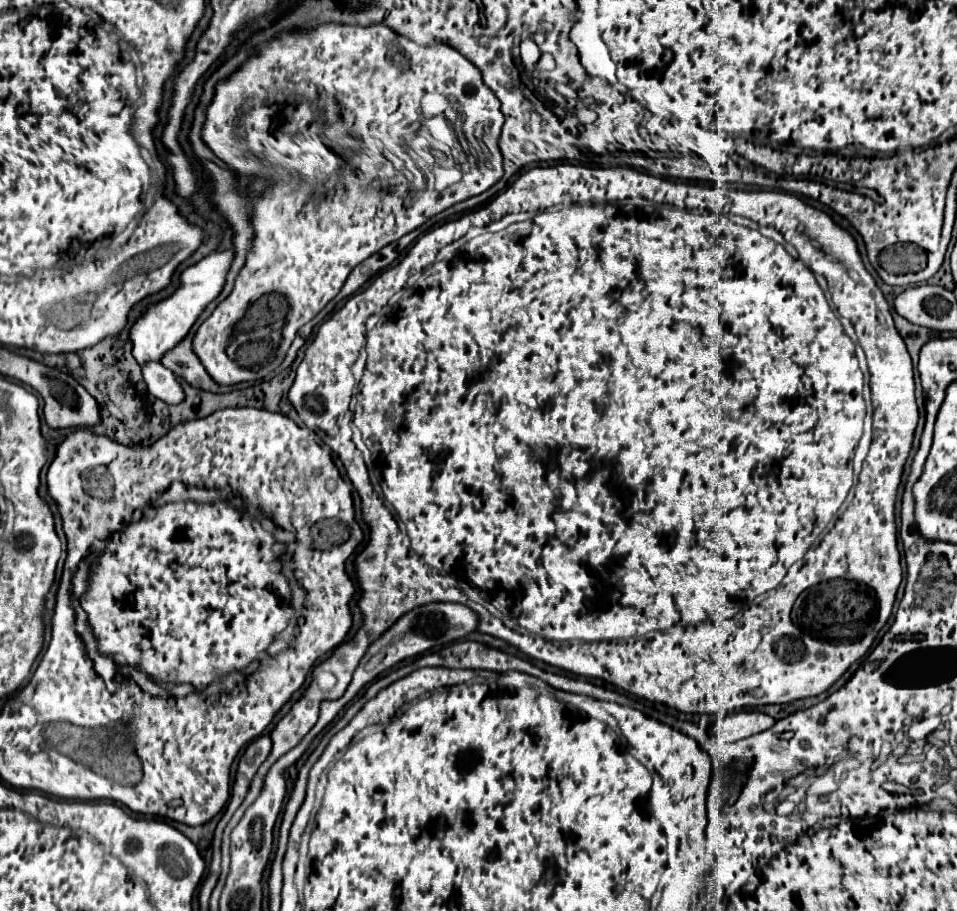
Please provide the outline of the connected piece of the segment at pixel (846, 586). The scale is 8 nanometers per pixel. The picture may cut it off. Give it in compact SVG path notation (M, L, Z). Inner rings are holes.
M556 164L524 172L510 188L506 188L486 206L421 236L400 264L376 276L370 286L366 286L360 294L354 294L320 326L316 338L306 348L304 360L300 362L294 384L288 392L288 398L302 422L320 434L322 442L340 456L346 474L362 500L364 522L370 528L370 536L354 560L354 574L360 588L358 608L362 612L362 626L352 640L340 644L330 658L316 666L332 672L338 678L336 686L330 692L322 692L312 674L310 688L306 688L302 698L274 726L270 732L272 752L258 768L242 806L228 826L232 828L248 804L256 800L268 768L282 754L294 748L316 724L320 702L336 700L340 694L344 694L366 648L404 612L428 602L464 604L476 612L480 632L516 646L530 658L578 676L602 678L630 694L652 702L662 702L685 714L720 714L734 712L744 706L786 704L826 692L850 668L852 662L870 650L876 634L892 612L896 590L902 582L894 504L904 462L918 424L914 390L914 366L910 354L902 336L894 328L890 306L884 300L882 290L862 264L854 236L838 226L830 214L810 206L791 193L674 182L632 167L592 168ZM357 445L366 445L372 452L374 464L380 470L384 498L388 498L388 502L394 506L396 514L406 526L406 532L398 526L394 514L384 508L378 494L374 494L368 467ZM852 458L856 492L850 490ZM454 572L464 572L466 576L462 578L468 586L474 586L474 590L486 598L486 602L498 608L504 616L512 618L518 628L528 630L528 634L518 632L514 626L506 626L504 620L492 616L492 612L482 604L470 600L464 592L464 584L460 584L460 574ZM828 580L840 580L836 592L826 592L826 596L836 598L804 600L802 616L792 618L792 624L790 610L798 596L812 586L826 584ZM656 624L672 626L658 630Z

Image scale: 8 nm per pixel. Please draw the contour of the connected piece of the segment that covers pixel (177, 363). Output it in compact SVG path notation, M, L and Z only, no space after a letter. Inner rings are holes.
M192 334L186 336L176 348L172 348L162 358L162 364L196 388L202 388L208 392L224 392L224 386L216 384L212 376L208 376L206 368L200 364L200 358L192 352Z

